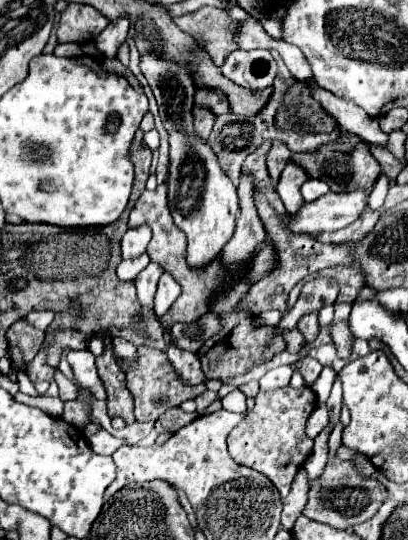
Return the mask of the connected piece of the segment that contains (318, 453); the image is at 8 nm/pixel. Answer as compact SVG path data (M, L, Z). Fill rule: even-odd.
M331 425L319 433L319 437L315 439L315 447L313 453L309 455L309 459L305 461L305 471L307 471L307 479L317 479L317 475L321 475L321 471L325 471L327 465L327 439L331 433Z

